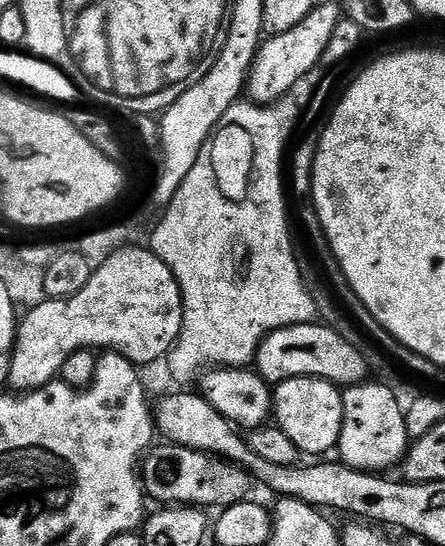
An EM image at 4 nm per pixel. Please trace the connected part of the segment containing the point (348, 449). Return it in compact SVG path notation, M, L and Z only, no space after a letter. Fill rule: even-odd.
M372 379L365 380L359 385L349 385L343 390L344 395L344 422L342 423L342 435L338 446L339 460L351 467L351 469L363 469L365 471L386 471L390 465L396 466L403 460L408 451L410 438L408 436L408 418L405 410L400 409L400 401L396 393L388 385L375 385Z

